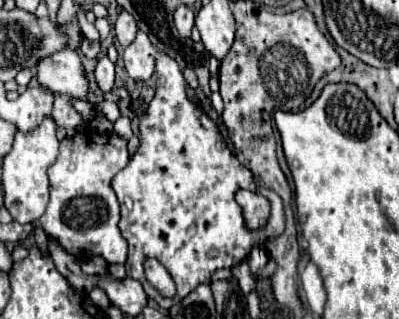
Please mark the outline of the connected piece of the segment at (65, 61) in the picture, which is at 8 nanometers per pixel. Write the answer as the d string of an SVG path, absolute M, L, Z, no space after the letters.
M70 48L38 62L36 78L54 94L68 94L76 100L86 98L88 94L88 78L84 74L84 66L80 62L80 56Z

